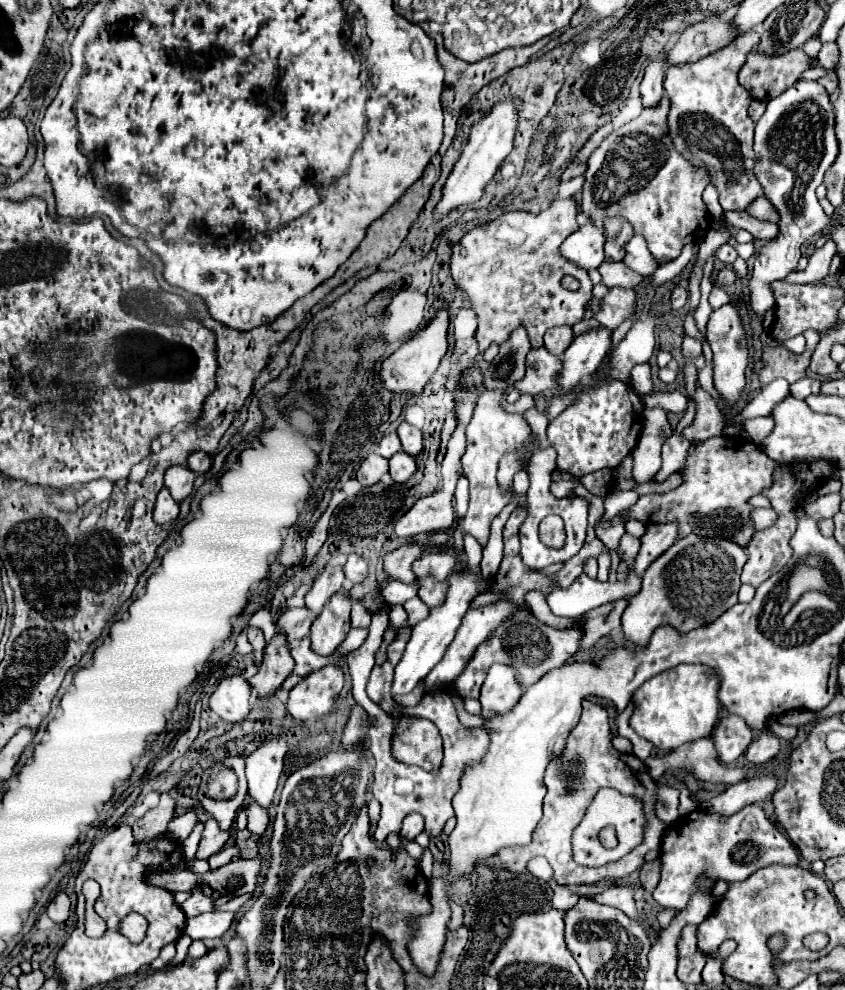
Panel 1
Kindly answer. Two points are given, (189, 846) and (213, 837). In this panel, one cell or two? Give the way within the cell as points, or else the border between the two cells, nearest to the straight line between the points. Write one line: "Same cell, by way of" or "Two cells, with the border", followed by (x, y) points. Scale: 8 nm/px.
Two cells, with the border (195, 858), (202, 834), (204, 833), (204, 824)

